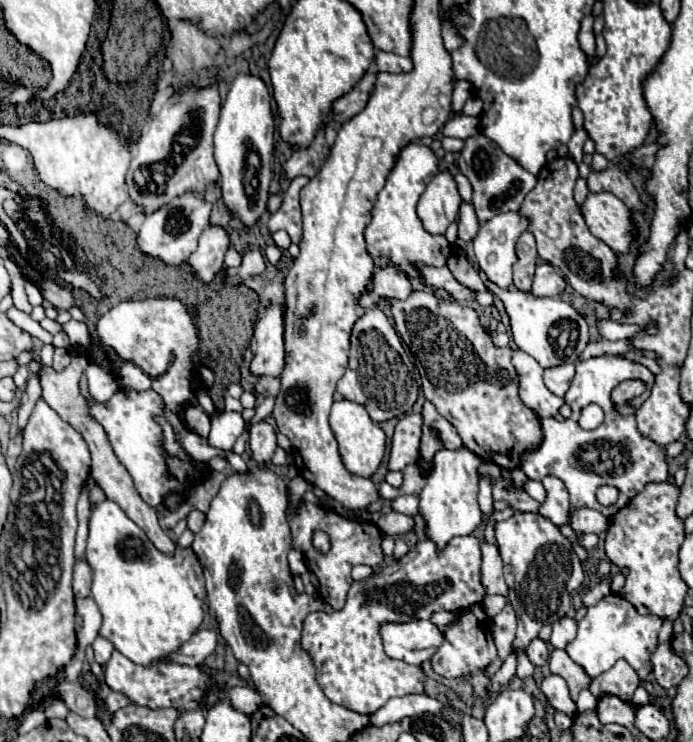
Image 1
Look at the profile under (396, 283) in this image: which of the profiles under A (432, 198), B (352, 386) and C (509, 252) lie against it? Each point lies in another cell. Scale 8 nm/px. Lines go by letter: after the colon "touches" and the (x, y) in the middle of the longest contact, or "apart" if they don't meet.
A: apart
B: touches (369, 308)
C: apart

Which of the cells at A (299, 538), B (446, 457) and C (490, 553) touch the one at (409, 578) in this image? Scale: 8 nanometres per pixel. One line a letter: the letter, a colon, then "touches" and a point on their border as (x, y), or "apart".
A: touches (346, 598)
B: touches (448, 543)
C: touches (481, 562)

